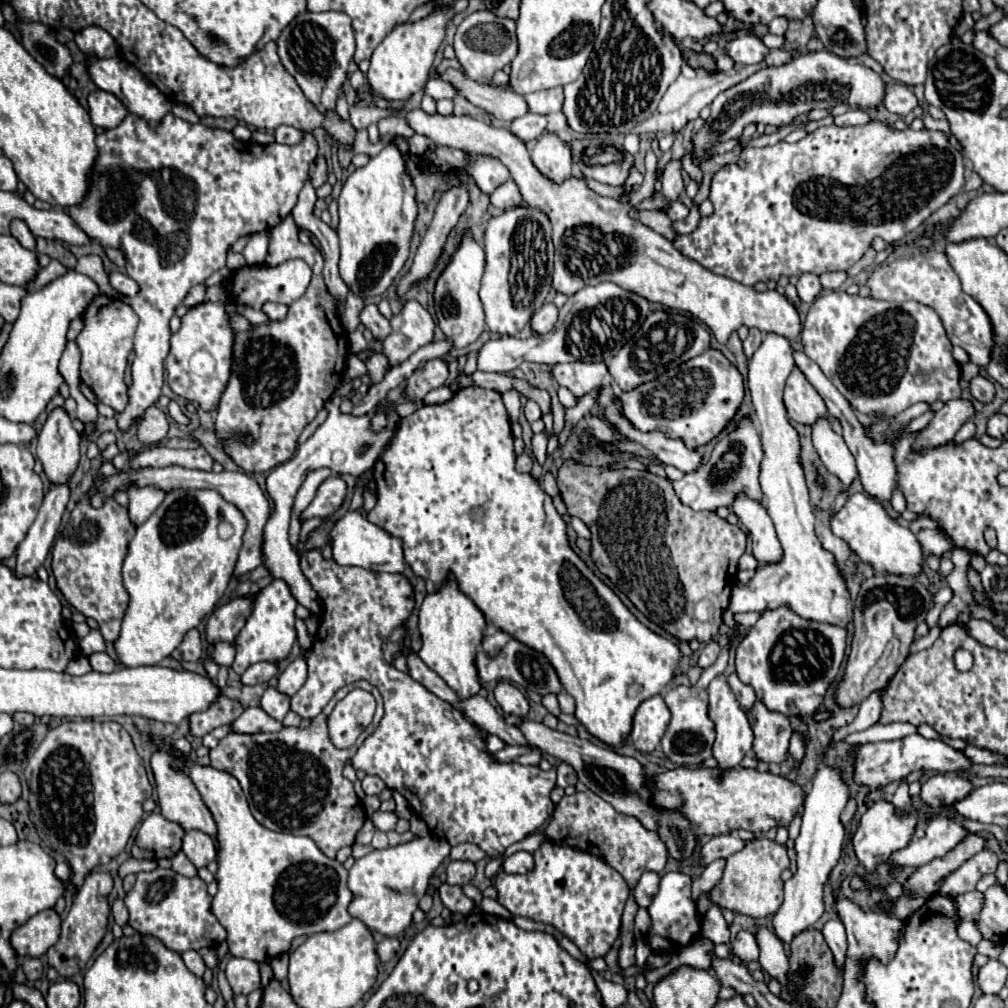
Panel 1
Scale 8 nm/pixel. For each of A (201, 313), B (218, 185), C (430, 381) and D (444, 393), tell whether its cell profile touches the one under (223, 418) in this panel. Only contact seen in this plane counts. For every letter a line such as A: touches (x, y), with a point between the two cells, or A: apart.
A: touches (230, 368)
B: touches (279, 222)
C: apart
D: apart

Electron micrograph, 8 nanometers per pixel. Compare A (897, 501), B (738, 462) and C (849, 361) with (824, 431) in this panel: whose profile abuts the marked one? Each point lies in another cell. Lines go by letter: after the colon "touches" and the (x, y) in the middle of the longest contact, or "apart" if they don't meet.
A: apart
B: apart
C: apart

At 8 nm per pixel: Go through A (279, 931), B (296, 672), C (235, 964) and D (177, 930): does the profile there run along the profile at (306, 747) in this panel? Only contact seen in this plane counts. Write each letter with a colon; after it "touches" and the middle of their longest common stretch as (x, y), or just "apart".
A: touches (261, 823)
B: apart
C: apart
D: apart

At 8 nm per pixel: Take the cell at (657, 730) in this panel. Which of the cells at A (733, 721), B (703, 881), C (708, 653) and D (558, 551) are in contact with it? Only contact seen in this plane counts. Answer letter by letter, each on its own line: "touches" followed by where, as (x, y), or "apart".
A: apart
B: apart
C: apart
D: touches (637, 708)

